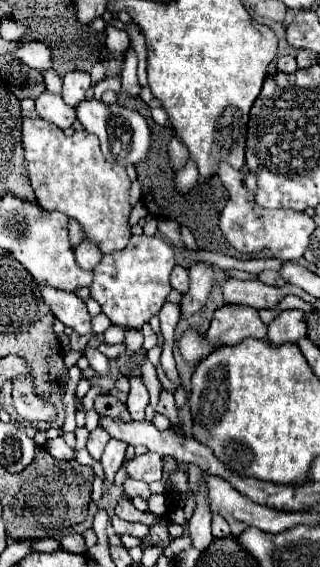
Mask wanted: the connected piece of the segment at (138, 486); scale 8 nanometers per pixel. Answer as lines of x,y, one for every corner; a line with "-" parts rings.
126,479
124,481
124,491
126,491
126,495
130,497
130,499
134,499
134,497
142,497
146,503
148,503
148,499
150,499
150,487
148,487
148,483
144,483
144,481
136,481
136,479

